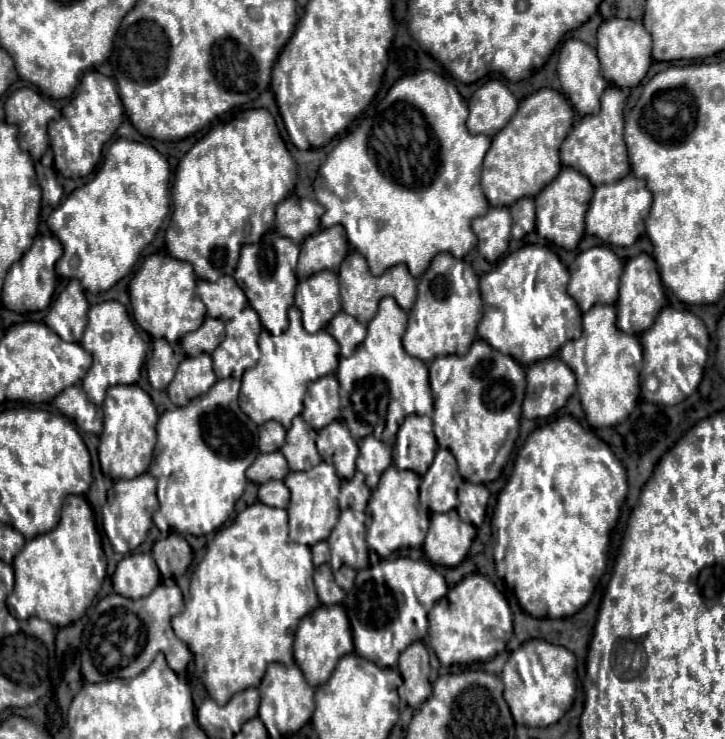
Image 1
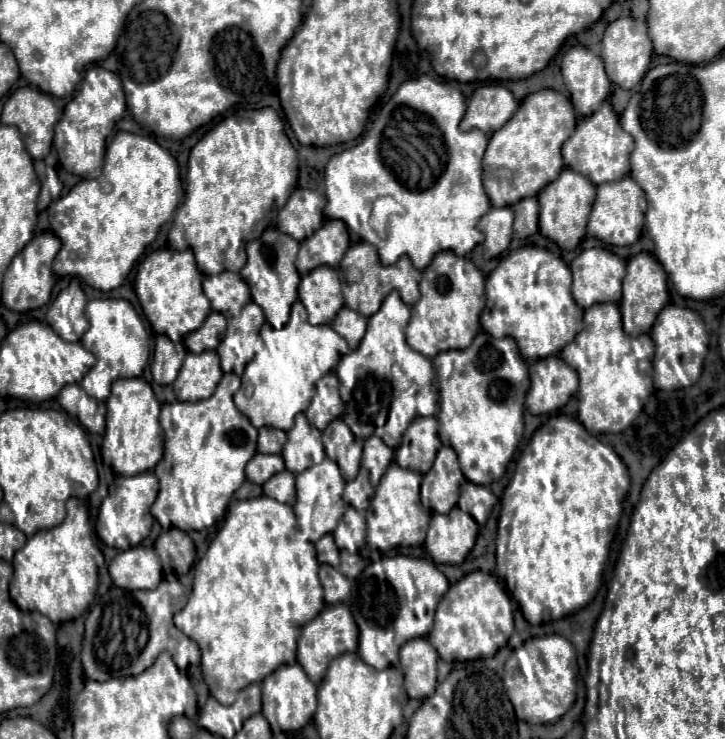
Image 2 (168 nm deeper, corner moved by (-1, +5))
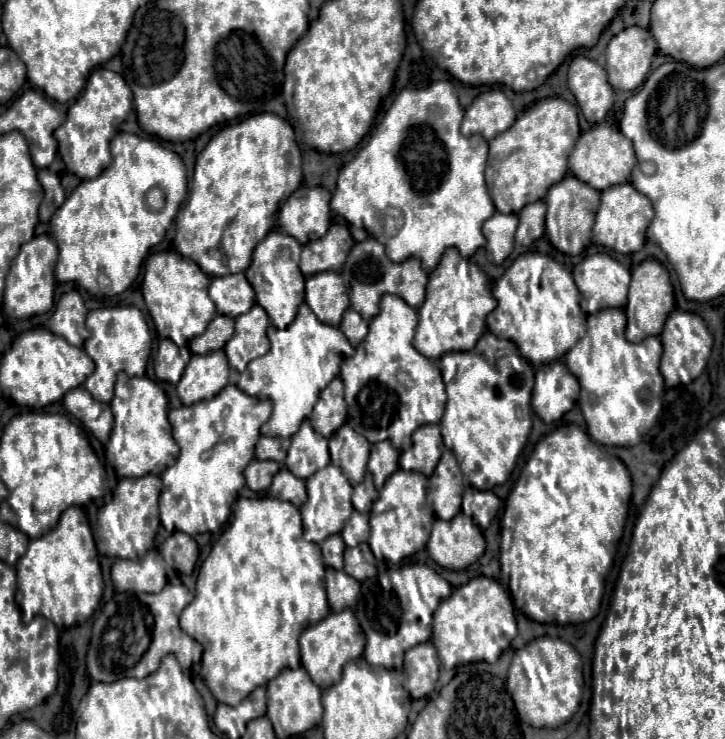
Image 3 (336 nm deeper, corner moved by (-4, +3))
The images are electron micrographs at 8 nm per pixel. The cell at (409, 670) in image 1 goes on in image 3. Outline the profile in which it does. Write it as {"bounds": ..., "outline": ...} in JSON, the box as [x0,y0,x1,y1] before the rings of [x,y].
{"bounds":[403,643,440,699],"outline":[[[422,643],[406,651],[403,667],[404,688],[412,695],[412,699],[428,697],[434,691],[438,671],[440,661],[432,643]]]}

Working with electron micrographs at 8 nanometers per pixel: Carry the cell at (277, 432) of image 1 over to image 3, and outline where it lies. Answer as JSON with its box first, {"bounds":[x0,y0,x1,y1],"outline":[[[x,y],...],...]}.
{"bounds":[256,435,290,463],"outline":[[[262,435],[256,443],[256,459],[272,459],[276,463],[284,463],[286,453],[288,453],[290,441],[288,439],[280,439],[280,437],[268,437]]]}

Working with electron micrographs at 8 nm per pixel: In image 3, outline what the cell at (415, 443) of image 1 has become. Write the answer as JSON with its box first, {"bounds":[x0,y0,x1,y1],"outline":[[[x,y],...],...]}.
{"bounds":[400,425,444,477],"outline":[[[422,425],[412,435],[412,447],[400,454],[400,467],[407,471],[417,471],[430,477],[444,451],[442,435],[438,425]]]}

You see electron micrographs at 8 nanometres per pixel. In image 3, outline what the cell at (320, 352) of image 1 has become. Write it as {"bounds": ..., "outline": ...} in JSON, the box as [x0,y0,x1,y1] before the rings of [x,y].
{"bounds":[238,303,355,437],"outline":[[[302,303],[300,311],[294,319],[292,325],[288,325],[286,329],[276,329],[274,325],[268,327],[268,339],[270,339],[270,351],[254,361],[248,363],[248,368],[240,375],[238,387],[248,395],[256,395],[256,397],[264,397],[264,399],[272,399],[274,409],[270,419],[260,427],[262,435],[272,435],[272,437],[292,437],[300,423],[304,421],[304,417],[308,417],[318,401],[320,391],[340,373],[340,365],[342,359],[352,357],[355,349],[349,343],[348,339],[344,339],[344,333],[338,327],[326,325],[320,319],[316,319],[316,315],[312,313],[312,309]]]}

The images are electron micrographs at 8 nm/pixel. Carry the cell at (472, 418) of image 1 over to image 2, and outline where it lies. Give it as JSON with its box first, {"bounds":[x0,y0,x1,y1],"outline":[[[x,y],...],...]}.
{"bounds":[433,331,527,485],"outline":[[[481,331],[467,349],[457,351],[443,351],[433,361],[439,384],[439,413],[437,413],[438,435],[443,445],[455,449],[459,457],[459,465],[463,475],[477,483],[489,485],[497,481],[503,473],[507,463],[511,461],[519,439],[523,435],[523,401],[525,401],[525,385],[527,365],[519,355],[517,343],[511,337],[495,339],[489,333]]]}

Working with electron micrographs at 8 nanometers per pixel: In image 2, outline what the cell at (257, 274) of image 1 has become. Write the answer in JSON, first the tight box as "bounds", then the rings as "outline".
{"bounds":[241,227,301,329],"outline":[[[275,227],[265,229],[265,233],[259,239],[247,243],[247,263],[241,269],[241,277],[249,285],[253,301],[257,305],[261,305],[267,321],[275,329],[281,329],[289,321],[291,305],[297,299],[297,285],[299,285],[301,277],[295,268],[294,259],[299,248],[298,241],[281,233]]]}

